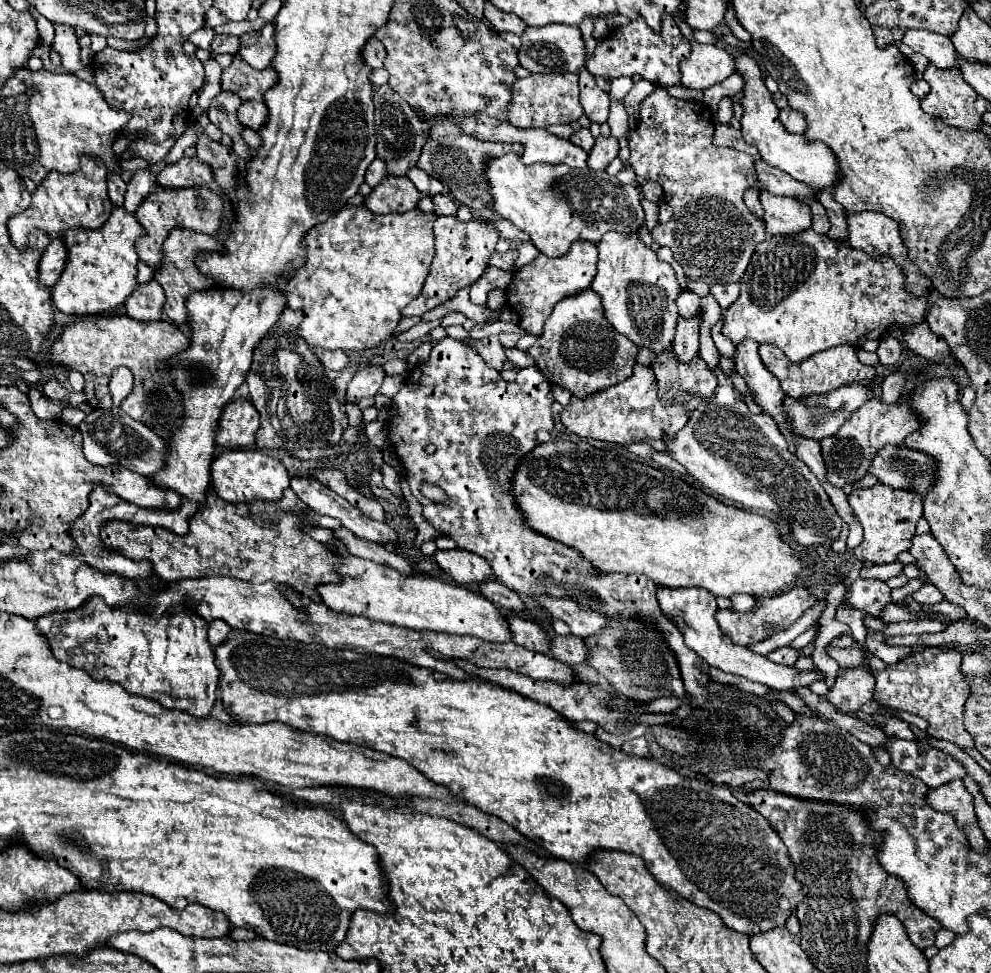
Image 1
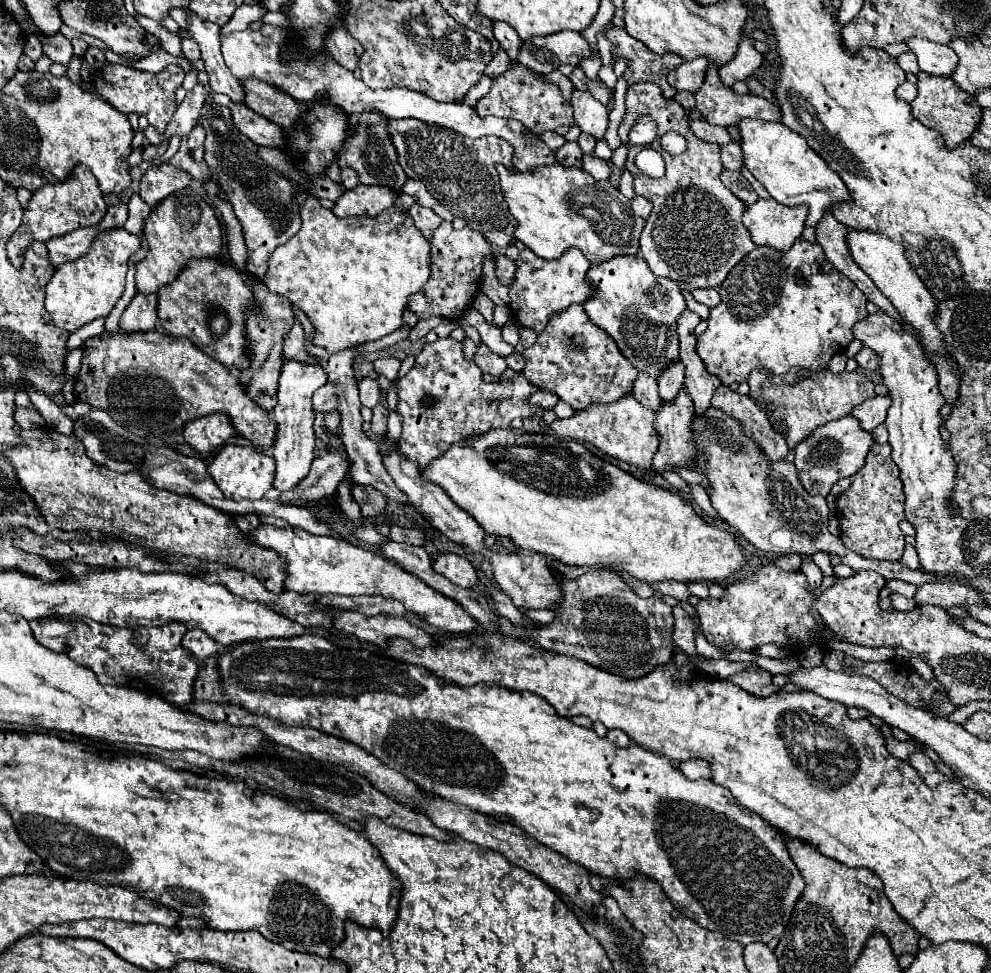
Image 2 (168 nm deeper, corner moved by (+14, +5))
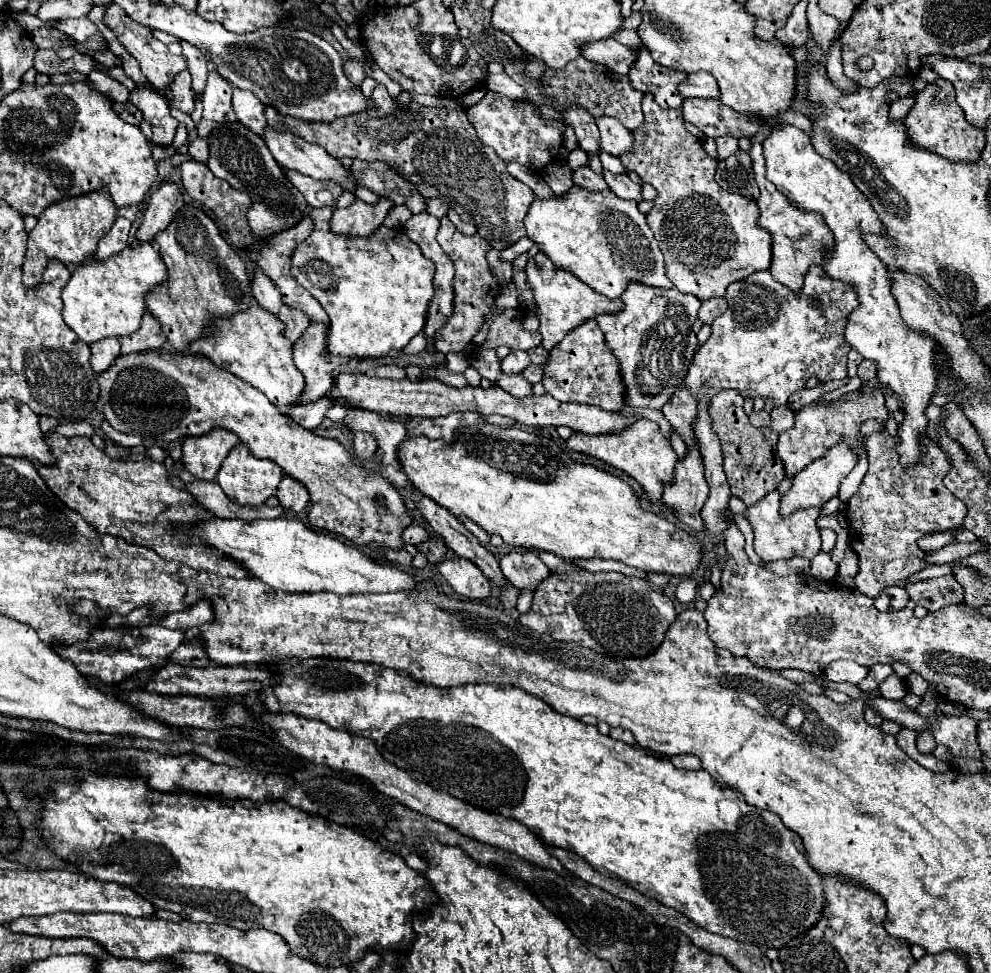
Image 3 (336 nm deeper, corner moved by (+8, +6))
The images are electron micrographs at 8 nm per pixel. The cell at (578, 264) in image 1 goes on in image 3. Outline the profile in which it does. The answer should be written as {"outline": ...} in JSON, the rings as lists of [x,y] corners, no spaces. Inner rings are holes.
{"outline":[[[542,252],[528,260],[526,274],[528,274],[528,284],[534,292],[534,298],[538,300],[542,348],[548,352],[552,348],[556,348],[568,332],[572,332],[586,320],[592,320],[600,314],[616,314],[622,310],[622,300],[612,300],[612,298],[606,298],[606,296],[594,292],[588,284],[578,280],[572,272],[564,272],[562,268],[556,268],[552,264],[552,260]]]}

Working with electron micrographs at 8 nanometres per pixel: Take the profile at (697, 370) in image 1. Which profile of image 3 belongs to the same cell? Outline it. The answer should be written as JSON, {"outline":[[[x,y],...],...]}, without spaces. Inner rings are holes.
{"outline":[[[692,448],[686,452],[684,460],[678,460],[674,482],[666,484],[662,502],[674,510],[676,518],[684,522],[690,530],[702,530],[700,510],[708,498],[708,484],[704,478],[700,450]]]}

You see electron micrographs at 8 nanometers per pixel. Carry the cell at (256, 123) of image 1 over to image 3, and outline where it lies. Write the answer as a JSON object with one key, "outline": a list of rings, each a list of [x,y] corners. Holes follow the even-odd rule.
{"outline":[[[266,128],[266,144],[274,156],[274,160],[290,170],[306,174],[314,180],[330,180],[342,184],[346,192],[354,192],[358,182],[348,168],[334,160],[316,144],[306,142],[296,134],[278,134],[274,128]]]}

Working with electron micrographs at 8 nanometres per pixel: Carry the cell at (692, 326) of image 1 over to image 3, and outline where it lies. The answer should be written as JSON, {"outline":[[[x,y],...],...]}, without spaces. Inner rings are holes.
{"outline":[[[682,386],[678,390],[678,394],[668,404],[664,404],[662,414],[670,422],[670,426],[682,436],[686,448],[692,448],[692,446],[700,448],[698,438],[694,434],[694,424],[696,424],[696,418],[698,418],[698,404],[690,396],[686,386]]]}

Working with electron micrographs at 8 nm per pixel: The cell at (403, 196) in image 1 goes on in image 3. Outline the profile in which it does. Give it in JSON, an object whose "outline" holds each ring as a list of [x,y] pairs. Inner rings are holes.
{"outline":[[[382,198],[378,204],[366,204],[362,200],[356,200],[348,208],[334,208],[330,230],[334,234],[346,234],[346,236],[370,236],[378,230],[388,210],[394,206],[394,202]]]}

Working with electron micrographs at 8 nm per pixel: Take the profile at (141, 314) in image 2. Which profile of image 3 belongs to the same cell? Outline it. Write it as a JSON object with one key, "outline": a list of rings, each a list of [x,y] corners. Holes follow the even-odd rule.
{"outline":[[[148,312],[142,318],[142,326],[138,332],[124,336],[120,340],[122,348],[120,354],[132,354],[132,352],[148,352],[148,350],[160,350],[162,344],[166,342],[166,336],[158,324],[158,320],[154,320],[154,316],[150,316]]]}

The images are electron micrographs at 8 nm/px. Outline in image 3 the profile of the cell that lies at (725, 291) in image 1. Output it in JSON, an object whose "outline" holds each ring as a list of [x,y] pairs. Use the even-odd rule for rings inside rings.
{"outline":[[[714,298],[708,302],[702,302],[700,312],[698,312],[698,320],[702,324],[712,324],[718,316],[722,316],[726,312],[726,300],[724,298]]]}

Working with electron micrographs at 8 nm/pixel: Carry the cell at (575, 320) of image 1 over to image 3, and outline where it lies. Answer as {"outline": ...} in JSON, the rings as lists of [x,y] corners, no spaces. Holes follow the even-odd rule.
{"outline":[[[596,320],[574,328],[556,348],[550,352],[548,364],[544,366],[546,392],[560,402],[578,402],[600,406],[602,410],[622,410],[624,408],[624,384],[618,372],[618,362],[610,354],[604,342],[604,334],[598,328]]]}

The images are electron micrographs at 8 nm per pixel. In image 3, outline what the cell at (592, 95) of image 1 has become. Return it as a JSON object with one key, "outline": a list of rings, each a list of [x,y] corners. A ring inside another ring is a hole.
{"outline":[[[598,118],[596,120],[600,136],[602,136],[602,150],[612,156],[624,156],[626,152],[634,150],[634,136],[628,128],[618,124],[612,118]]]}

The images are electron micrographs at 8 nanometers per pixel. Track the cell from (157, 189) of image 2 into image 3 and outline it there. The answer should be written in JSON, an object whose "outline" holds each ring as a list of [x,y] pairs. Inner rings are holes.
{"outline":[[[168,182],[162,184],[158,188],[158,192],[154,192],[150,196],[150,202],[146,206],[140,230],[136,232],[136,240],[138,242],[150,242],[158,232],[166,230],[170,220],[174,218],[174,214],[184,206],[184,198],[182,198],[182,190]]]}

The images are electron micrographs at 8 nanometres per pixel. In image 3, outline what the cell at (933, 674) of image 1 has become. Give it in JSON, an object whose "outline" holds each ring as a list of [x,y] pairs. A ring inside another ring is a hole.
{"outline":[[[892,674],[880,684],[880,692],[886,700],[902,700],[908,690],[906,690],[904,680],[900,680],[896,674]]]}

